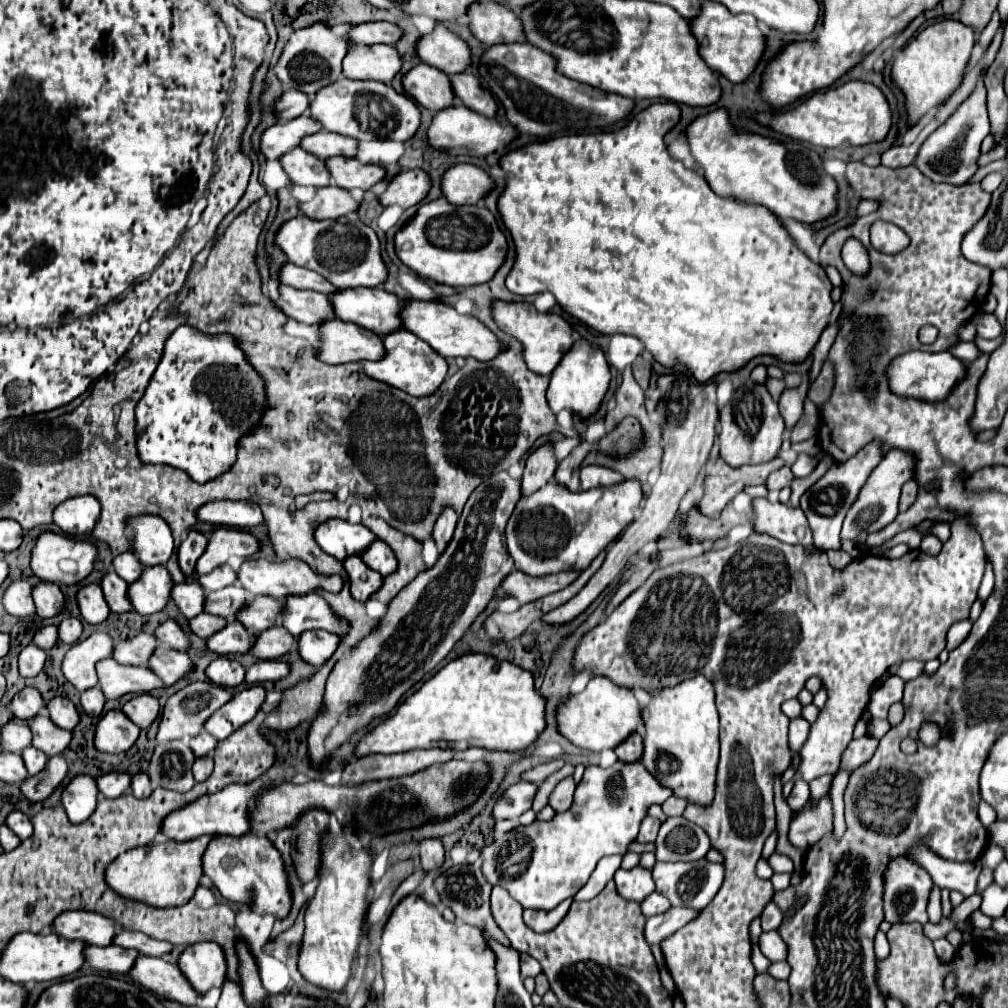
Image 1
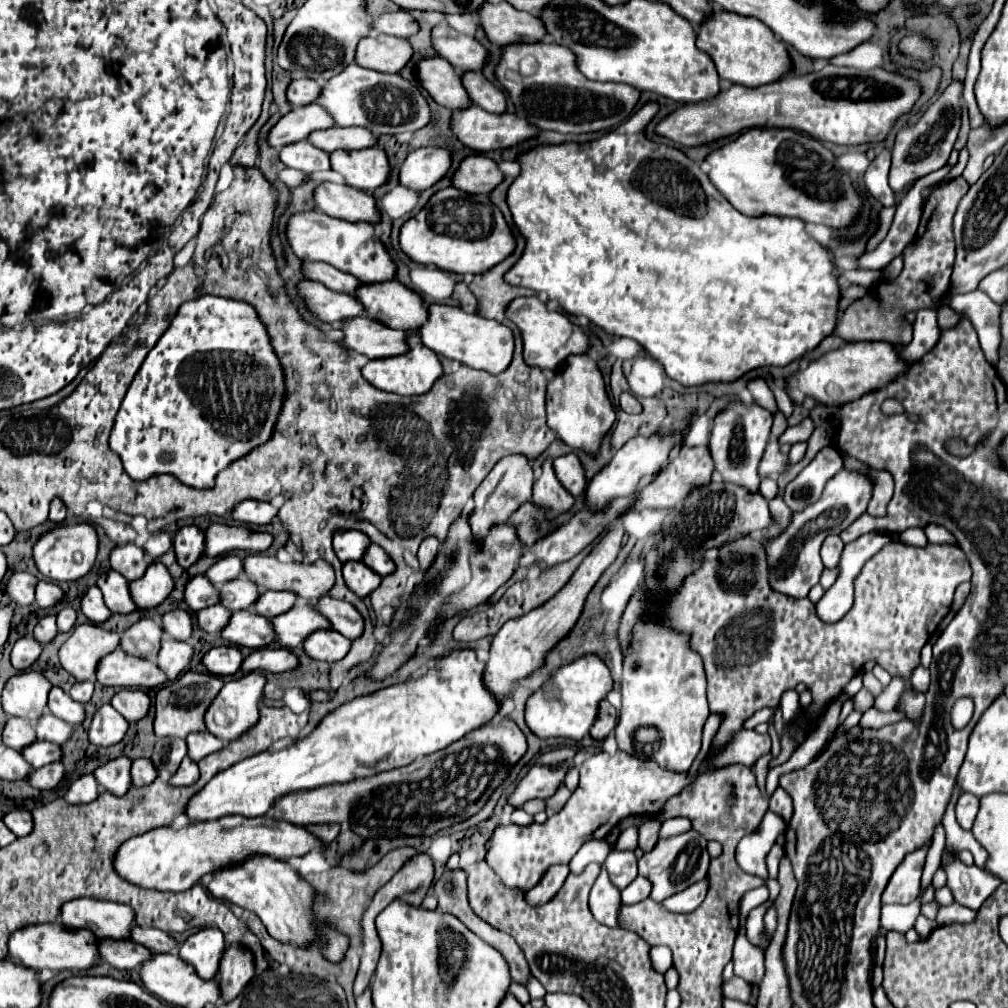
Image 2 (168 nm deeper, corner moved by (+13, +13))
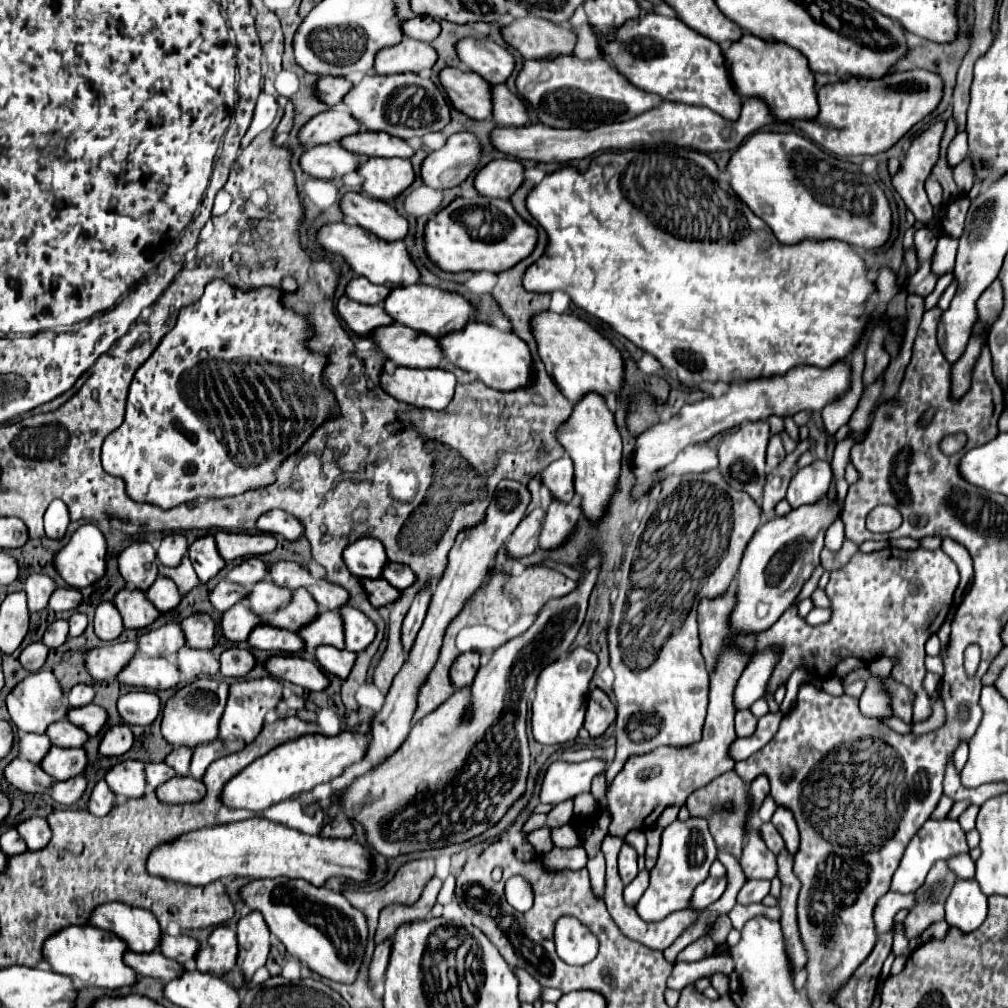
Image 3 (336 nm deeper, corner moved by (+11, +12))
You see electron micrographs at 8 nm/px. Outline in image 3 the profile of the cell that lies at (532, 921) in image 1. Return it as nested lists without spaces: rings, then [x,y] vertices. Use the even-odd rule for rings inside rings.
[[[555,847],[551,853],[541,855],[541,861],[545,861],[547,869],[573,869],[579,871],[587,865],[587,853],[583,847],[575,847],[575,849],[561,849]]]

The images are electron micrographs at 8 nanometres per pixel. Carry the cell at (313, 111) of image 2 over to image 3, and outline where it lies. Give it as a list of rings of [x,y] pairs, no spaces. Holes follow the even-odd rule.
[[[329,109],[325,113],[315,115],[301,129],[299,139],[301,139],[301,143],[315,147],[321,143],[339,143],[343,137],[349,137],[349,135],[355,135],[361,131],[363,131],[363,127],[353,115]]]

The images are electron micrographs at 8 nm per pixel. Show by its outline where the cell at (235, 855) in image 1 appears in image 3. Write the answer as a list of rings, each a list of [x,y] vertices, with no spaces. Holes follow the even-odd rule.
[[[273,879],[253,881],[241,889],[243,901],[261,911],[269,931],[285,945],[287,953],[303,961],[317,975],[351,985],[363,965],[367,947],[367,919],[351,903],[327,887],[317,889],[301,879]]]

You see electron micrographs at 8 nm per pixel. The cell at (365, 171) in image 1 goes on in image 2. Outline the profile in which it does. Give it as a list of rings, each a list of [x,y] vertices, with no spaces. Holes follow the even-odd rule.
[[[363,148],[331,152],[331,170],[339,172],[349,186],[373,192],[387,180],[391,168],[383,148]]]

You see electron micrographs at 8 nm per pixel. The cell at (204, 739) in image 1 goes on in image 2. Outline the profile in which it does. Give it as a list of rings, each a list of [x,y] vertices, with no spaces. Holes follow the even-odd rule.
[[[191,732],[185,740],[187,740],[187,746],[189,746],[191,760],[195,760],[195,762],[199,762],[207,754],[223,748],[223,740],[215,738],[211,732]]]

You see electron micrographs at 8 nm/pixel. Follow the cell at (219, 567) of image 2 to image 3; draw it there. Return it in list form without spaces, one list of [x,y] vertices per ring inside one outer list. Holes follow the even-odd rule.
[[[249,557],[247,561],[243,561],[241,565],[233,567],[227,573],[229,581],[245,585],[245,587],[251,587],[251,585],[259,583],[265,577],[267,577],[267,563],[263,559],[259,559],[259,557]]]

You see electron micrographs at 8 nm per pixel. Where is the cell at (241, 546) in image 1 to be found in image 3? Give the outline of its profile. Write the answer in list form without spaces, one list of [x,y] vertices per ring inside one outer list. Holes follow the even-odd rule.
[[[217,531],[215,541],[217,541],[217,549],[225,561],[235,561],[239,557],[265,555],[265,553],[271,553],[277,545],[275,537],[269,533],[249,535],[249,533]]]

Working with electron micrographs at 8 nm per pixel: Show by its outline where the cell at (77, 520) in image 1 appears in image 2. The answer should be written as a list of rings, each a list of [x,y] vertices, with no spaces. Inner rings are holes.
[[[53,498],[51,500],[51,510],[49,510],[49,520],[59,524],[59,522],[65,520],[65,516],[67,516],[67,506],[63,504],[61,498]]]

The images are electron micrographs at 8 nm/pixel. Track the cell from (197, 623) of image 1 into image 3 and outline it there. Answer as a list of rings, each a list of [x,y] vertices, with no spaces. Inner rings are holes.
[[[241,603],[241,605],[235,605],[233,609],[229,609],[229,613],[223,613],[223,619],[221,619],[221,629],[225,633],[225,637],[229,641],[247,641],[249,639],[249,633],[257,627],[257,625],[263,625],[265,619],[261,619],[259,615],[255,615],[247,603]]]

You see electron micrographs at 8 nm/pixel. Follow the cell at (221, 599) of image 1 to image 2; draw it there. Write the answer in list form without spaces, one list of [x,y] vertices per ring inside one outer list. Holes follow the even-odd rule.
[[[239,576],[223,584],[217,592],[219,592],[219,604],[225,606],[229,612],[251,608],[253,600],[257,600],[259,596],[259,590],[255,588],[255,584],[251,584],[251,580],[247,580],[245,576]]]

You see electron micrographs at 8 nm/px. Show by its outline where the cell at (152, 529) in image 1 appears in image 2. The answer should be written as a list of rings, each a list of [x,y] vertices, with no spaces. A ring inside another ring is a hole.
[[[155,532],[155,534],[151,534],[151,538],[143,546],[143,550],[145,550],[145,554],[149,558],[159,558],[169,548],[171,548],[171,534],[167,534],[167,532]]]

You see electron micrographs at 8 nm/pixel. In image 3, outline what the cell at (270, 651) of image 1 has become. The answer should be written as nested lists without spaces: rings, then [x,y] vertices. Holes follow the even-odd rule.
[[[321,611],[321,617],[317,617],[313,625],[301,629],[299,635],[307,645],[307,653],[313,653],[319,645],[333,645],[337,649],[345,649],[343,619],[339,611]]]

